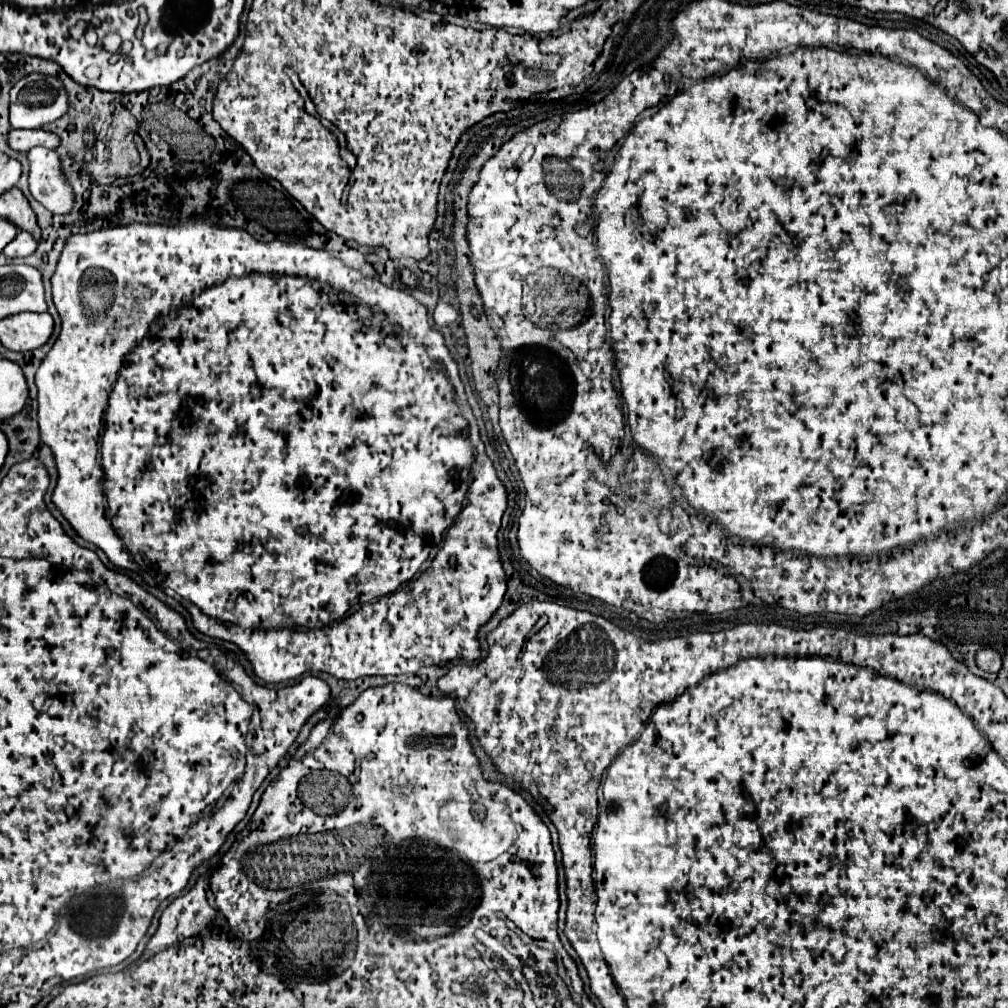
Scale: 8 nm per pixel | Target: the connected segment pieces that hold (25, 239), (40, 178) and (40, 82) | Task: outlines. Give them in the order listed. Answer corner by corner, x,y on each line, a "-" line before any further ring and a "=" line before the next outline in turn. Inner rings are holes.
18,232
16,238
4,248
4,254
8,258
24,258
24,256
30,256
34,250
36,250
36,240
32,238
32,234
28,232
=
32,148
26,154
30,162
30,194
50,212
68,214
74,204
74,190
62,178
58,154
48,148
=
28,74
10,90
10,126
42,128
58,120
68,110
68,96
58,78

